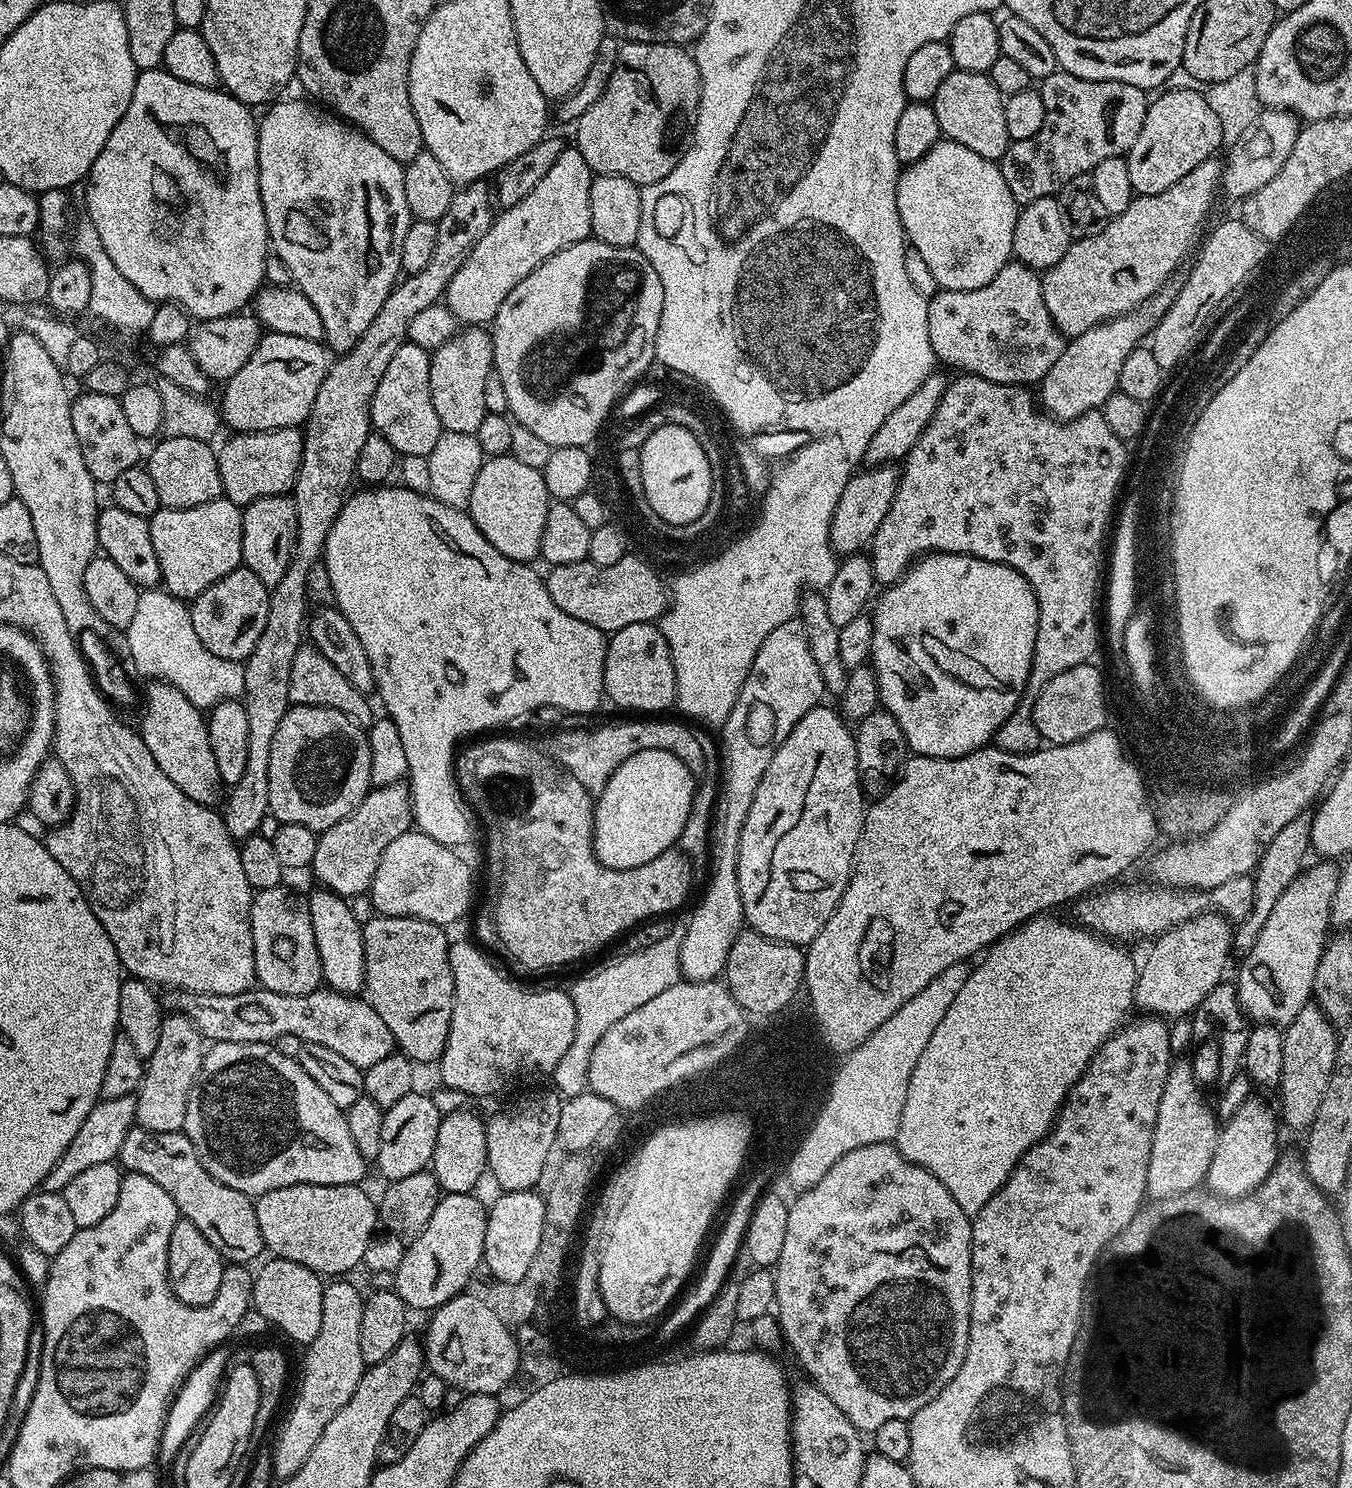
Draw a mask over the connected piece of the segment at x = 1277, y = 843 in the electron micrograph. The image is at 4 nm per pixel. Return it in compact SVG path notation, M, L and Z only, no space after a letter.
M1305 814L1294 818L1285 829L1280 830L1274 842L1266 846L1260 861L1256 863L1254 875L1252 876L1252 885L1254 886L1254 906L1246 918L1235 925L1232 942L1237 953L1243 954L1249 952L1258 942L1258 934L1262 934L1262 926L1266 926L1266 918L1270 918L1270 910L1274 910L1278 898L1282 898L1286 886L1294 882L1294 878L1305 867L1306 859L1304 855L1309 855L1312 844L1312 816Z

